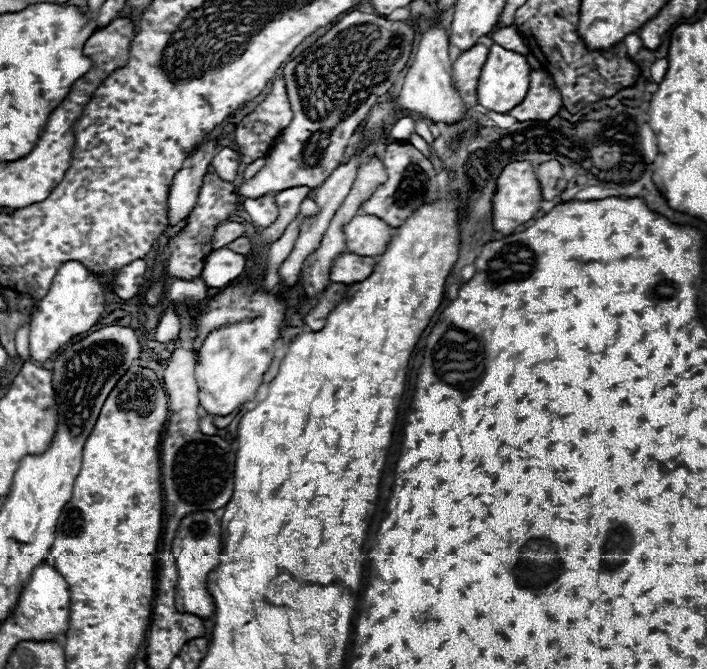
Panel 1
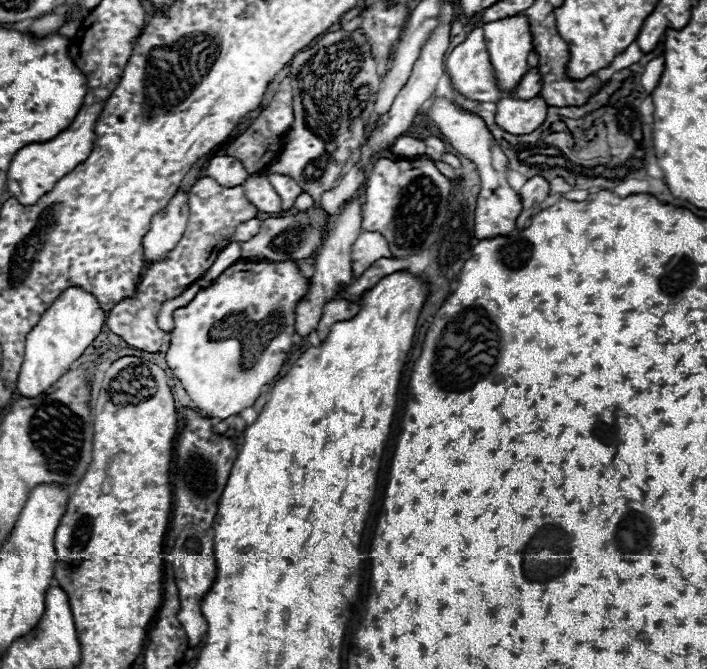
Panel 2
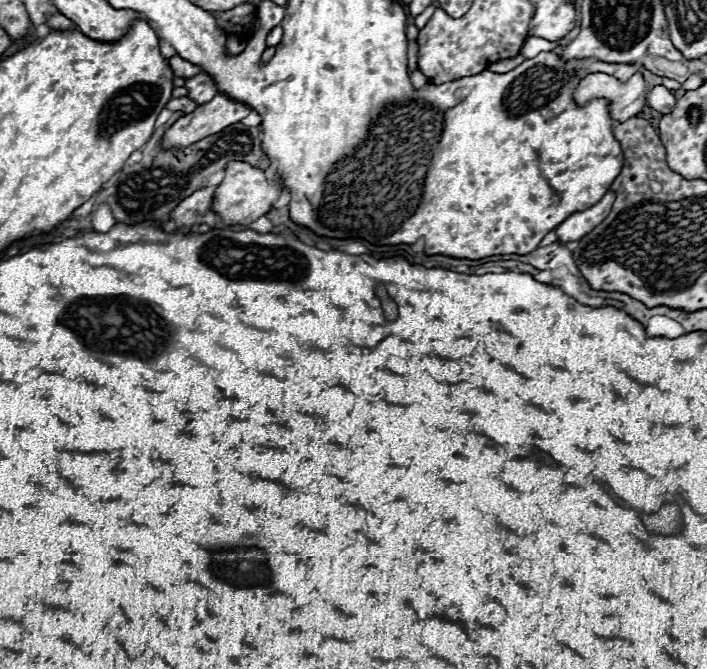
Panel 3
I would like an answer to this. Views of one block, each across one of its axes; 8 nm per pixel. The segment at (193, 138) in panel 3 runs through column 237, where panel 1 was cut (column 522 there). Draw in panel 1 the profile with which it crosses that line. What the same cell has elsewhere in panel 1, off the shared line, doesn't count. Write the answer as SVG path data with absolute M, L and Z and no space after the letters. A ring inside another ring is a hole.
M530 72L530 88L526 98L512 108L508 114L518 122L528 120L550 120L562 110L562 96L554 80L544 72Z

